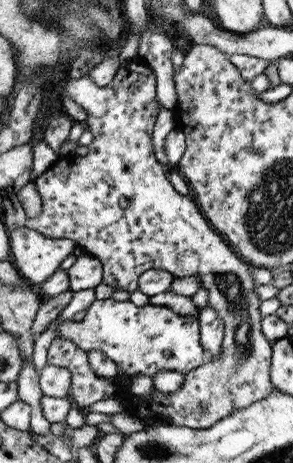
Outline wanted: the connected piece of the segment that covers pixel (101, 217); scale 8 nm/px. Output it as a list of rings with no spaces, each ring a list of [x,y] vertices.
[[[133,57],[133,59],[129,60],[127,63],[122,63],[120,67],[117,67],[113,80],[106,87],[97,87],[97,85],[94,85],[88,78],[87,74],[82,75],[82,77],[79,77],[78,79],[70,79],[65,83],[63,95],[68,99],[71,99],[75,105],[79,105],[81,109],[86,111],[87,117],[85,123],[87,123],[87,131],[91,132],[93,138],[87,146],[88,153],[85,157],[79,158],[75,155],[57,156],[57,160],[45,170],[45,172],[36,176],[33,183],[35,185],[35,191],[37,191],[37,195],[39,195],[39,199],[41,199],[41,210],[36,217],[25,218],[24,226],[41,233],[41,235],[49,236],[51,239],[71,239],[75,247],[82,248],[87,255],[91,255],[91,257],[95,257],[95,259],[100,261],[102,265],[101,283],[111,287],[120,287],[121,290],[125,290],[129,293],[137,289],[138,277],[140,276],[140,273],[147,271],[147,269],[165,269],[167,273],[173,275],[173,278],[191,277],[195,275],[195,277],[199,279],[199,289],[205,289],[205,291],[207,291],[207,306],[211,307],[211,309],[215,309],[217,317],[221,319],[221,323],[224,325],[222,342],[217,357],[215,357],[215,359],[208,359],[199,365],[199,367],[195,367],[195,369],[191,369],[191,371],[185,373],[183,383],[181,383],[181,387],[179,387],[175,393],[165,395],[165,393],[159,393],[155,387],[151,387],[150,397],[143,399],[132,395],[129,390],[127,392],[119,391],[119,388],[121,387],[119,387],[119,383],[115,383],[115,379],[99,379],[99,377],[95,377],[95,373],[93,373],[91,367],[89,367],[87,353],[81,351],[75,343],[71,343],[71,341],[67,341],[63,339],[63,337],[55,336],[51,340],[51,343],[47,348],[46,363],[51,364],[52,366],[64,367],[69,371],[71,379],[67,397],[73,403],[74,407],[79,407],[81,410],[86,409],[91,403],[95,403],[95,401],[117,397],[123,404],[123,410],[126,411],[126,413],[137,416],[141,421],[145,418],[152,424],[167,423],[179,427],[189,427],[194,430],[204,430],[207,429],[207,427],[211,427],[211,425],[219,421],[223,416],[233,413],[234,410],[245,408],[252,403],[259,401],[259,399],[267,397],[267,395],[273,391],[274,387],[271,385],[271,381],[269,381],[271,344],[260,332],[260,321],[262,317],[257,310],[260,300],[255,293],[255,283],[251,277],[252,267],[228,246],[220,234],[210,227],[208,221],[203,217],[192,197],[181,195],[171,187],[168,180],[168,173],[164,170],[165,168],[156,161],[154,154],[152,153],[154,141],[151,137],[151,132],[153,132],[153,124],[155,124],[155,116],[157,116],[157,108],[159,108],[157,107],[155,96],[154,75],[155,73],[151,71],[151,67],[144,65],[141,59]]]

